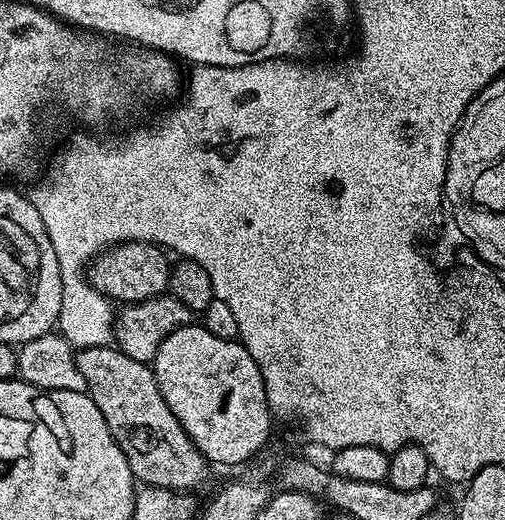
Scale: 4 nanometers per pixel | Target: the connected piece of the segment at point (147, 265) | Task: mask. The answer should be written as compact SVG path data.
M125 242L100 252L86 269L87 281L102 296L124 305L140 304L142 300L152 300L168 291L171 282L172 261L167 261L168 253L157 244L149 242Z

